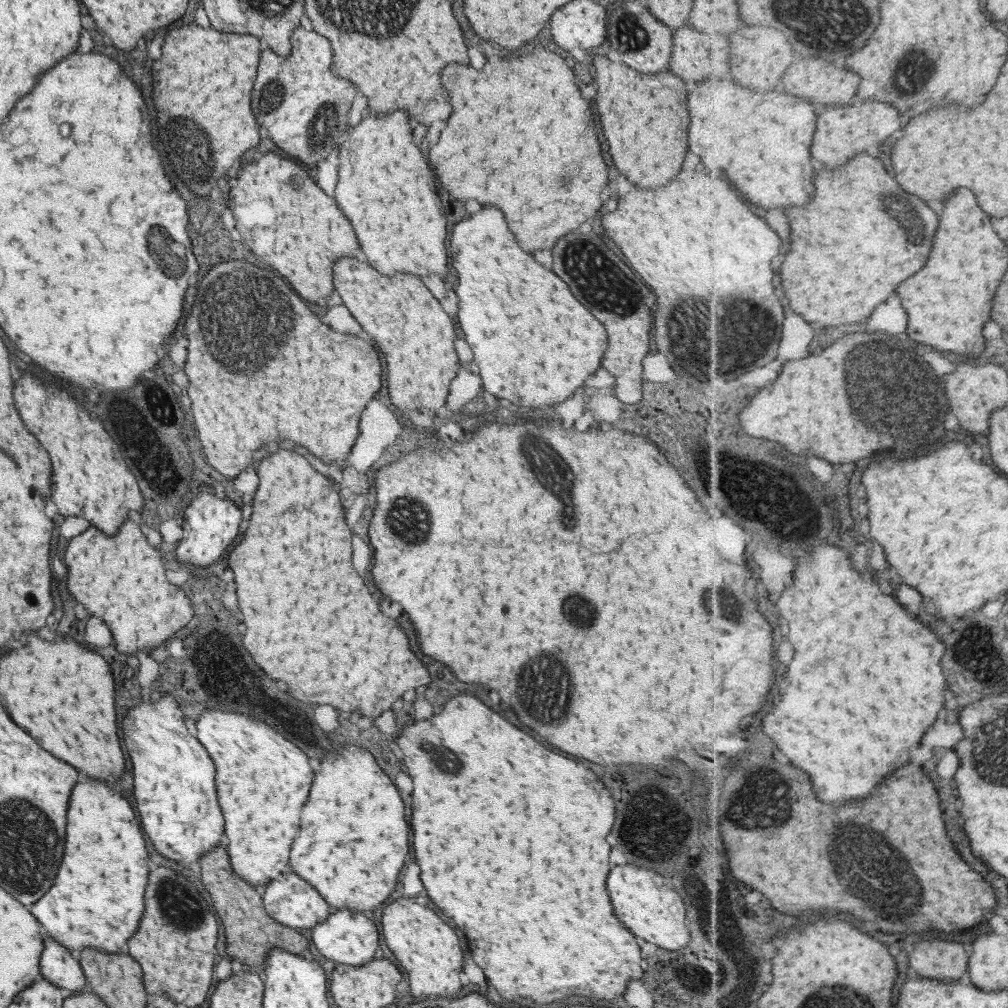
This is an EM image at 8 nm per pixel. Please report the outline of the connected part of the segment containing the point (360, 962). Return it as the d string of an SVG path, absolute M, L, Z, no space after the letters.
M349 908L332 910L330 916L318 923L312 932L312 942L318 952L326 959L334 960L336 964L348 966L364 966L376 956L378 950L378 930L369 913L356 912Z

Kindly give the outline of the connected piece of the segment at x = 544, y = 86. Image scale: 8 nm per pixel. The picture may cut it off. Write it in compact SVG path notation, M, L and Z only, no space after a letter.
M534 48L526 56L514 60L502 58L500 62L488 62L486 68L476 74L472 66L446 66L442 70L442 86L452 96L454 112L438 144L430 148L428 160L448 194L460 202L476 200L500 208L520 248L530 254L536 250L550 250L562 236L596 216L602 206L602 190L608 184L608 170L594 134L590 104L582 98L574 72L560 56L544 48Z

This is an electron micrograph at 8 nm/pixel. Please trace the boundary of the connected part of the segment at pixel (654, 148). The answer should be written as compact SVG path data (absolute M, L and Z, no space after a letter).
M596 55L594 66L596 66L596 74L602 82L598 84L598 98L596 98L596 110L600 114L600 124L604 130L604 136L608 140L608 148L610 148L610 156L618 164L626 162L626 170L622 168L622 172L634 172L644 176L646 180L630 180L638 186L660 186L666 184L670 180L674 180L682 168L686 150L688 150L688 124L690 124L690 116L688 116L688 104L686 104L686 88L684 82L670 74L670 72L660 72L660 74L644 74L633 68L628 68L628 65L614 64L608 58L602 55Z

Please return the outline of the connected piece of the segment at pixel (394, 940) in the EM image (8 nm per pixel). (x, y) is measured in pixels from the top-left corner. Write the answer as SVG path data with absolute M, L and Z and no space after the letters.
M408 898L396 899L383 911L382 932L384 942L394 953L400 966L410 976L410 994L420 996L452 997L462 988L462 960L460 940L454 928L438 918L438 914L426 906L410 902Z

